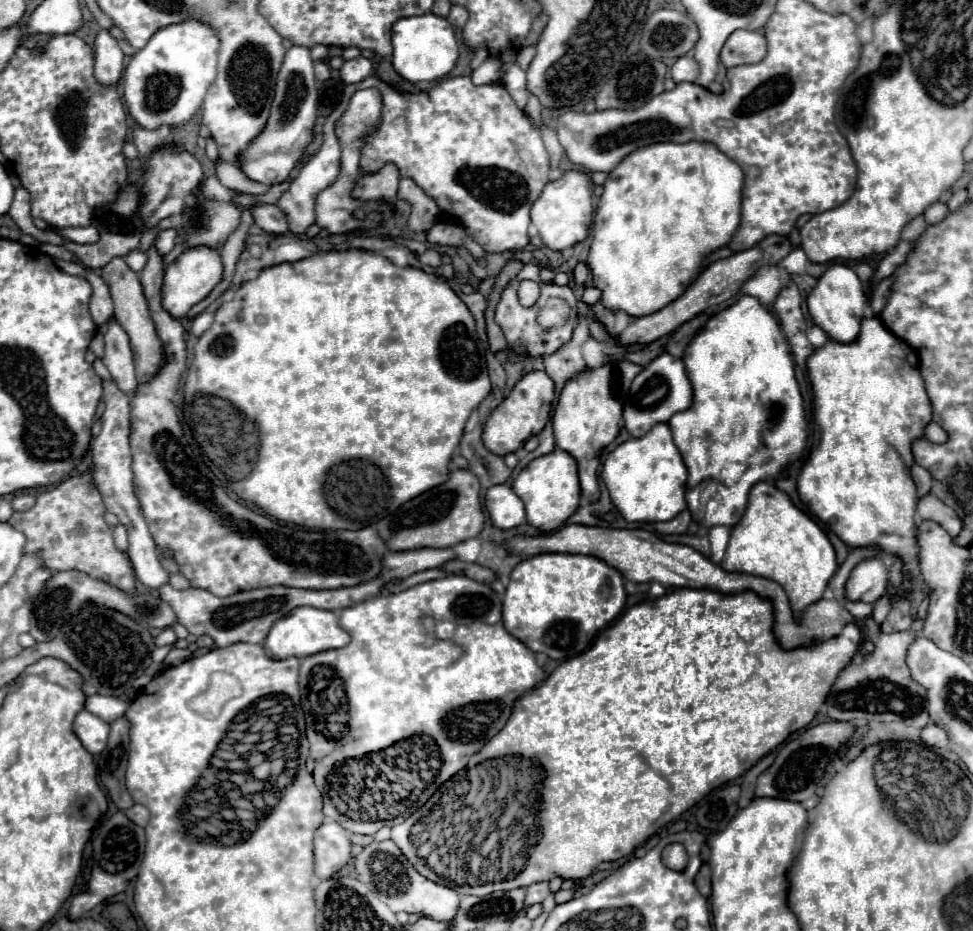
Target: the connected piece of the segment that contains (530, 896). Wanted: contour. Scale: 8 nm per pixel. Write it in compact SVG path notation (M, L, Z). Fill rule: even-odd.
M546 881L530 885L530 887L526 889L526 907L534 905L534 903L542 903L548 893L550 893L550 883L546 883Z

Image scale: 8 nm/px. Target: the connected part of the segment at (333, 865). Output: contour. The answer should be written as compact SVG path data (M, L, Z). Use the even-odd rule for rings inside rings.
M326 821L314 835L314 865L318 879L330 879L352 859L352 843L342 825Z

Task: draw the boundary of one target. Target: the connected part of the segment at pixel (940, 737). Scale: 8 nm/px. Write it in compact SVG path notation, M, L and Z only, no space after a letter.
M926 725L920 733L920 739L926 747L932 747L932 749L944 749L948 747L948 735L942 727L938 725Z

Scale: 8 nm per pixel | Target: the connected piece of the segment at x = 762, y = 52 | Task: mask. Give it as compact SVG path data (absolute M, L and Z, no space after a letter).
M734 31L722 47L720 59L726 67L754 65L766 57L766 39L760 31Z

